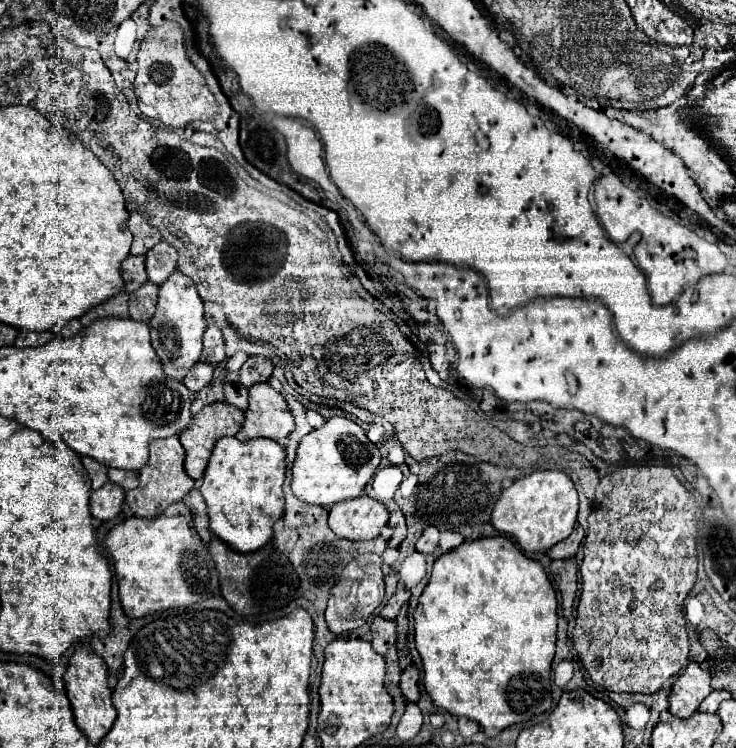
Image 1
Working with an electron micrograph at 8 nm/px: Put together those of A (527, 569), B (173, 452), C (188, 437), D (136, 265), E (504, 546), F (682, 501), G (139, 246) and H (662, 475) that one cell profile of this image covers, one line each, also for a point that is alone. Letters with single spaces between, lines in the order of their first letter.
A E
B
C
D
F H
G

